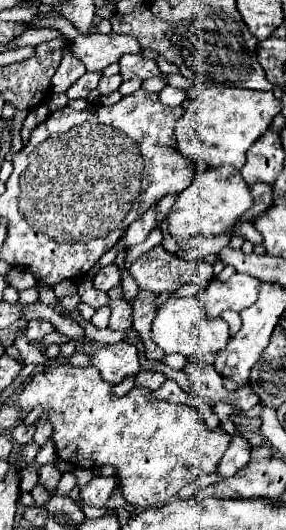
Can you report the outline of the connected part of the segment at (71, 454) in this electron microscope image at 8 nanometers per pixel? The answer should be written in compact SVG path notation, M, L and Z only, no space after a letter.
M49 367L37 375L33 375L23 391L17 397L17 405L29 413L33 407L47 407L49 413L41 419L47 419L53 425L53 443L61 461L67 461L75 467L103 467L115 465L117 475L121 479L123 497L135 509L163 507L171 497L179 493L183 485L201 475L211 475L217 471L219 461L223 459L233 435L225 433L221 427L211 431L205 425L203 415L189 405L173 405L165 401L149 401L151 391L133 387L125 397L113 399L111 385L99 375L95 367Z

